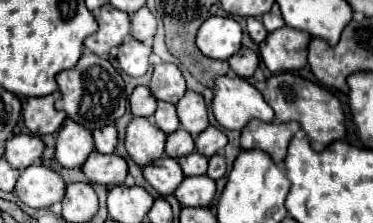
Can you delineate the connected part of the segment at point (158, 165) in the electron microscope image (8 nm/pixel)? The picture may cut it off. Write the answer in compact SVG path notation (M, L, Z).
M167 155L153 161L151 165L145 165L143 177L161 195L171 195L175 191L175 187L185 179L177 159L167 157Z

